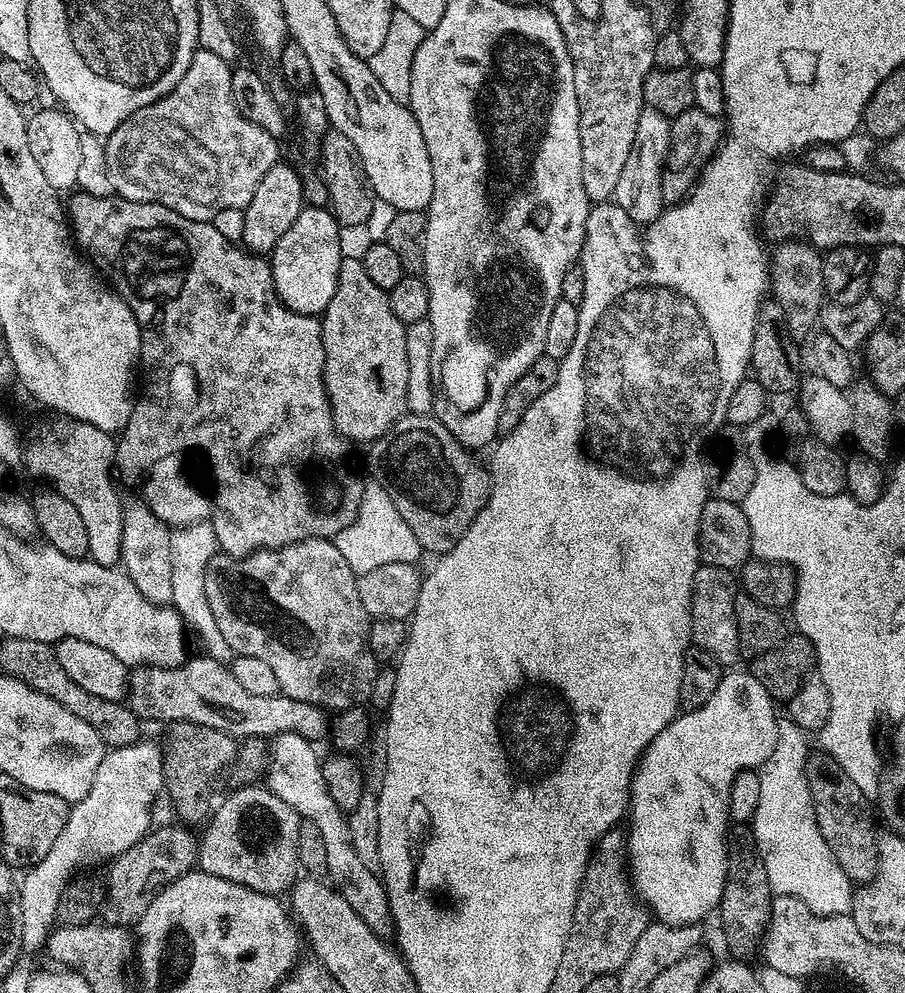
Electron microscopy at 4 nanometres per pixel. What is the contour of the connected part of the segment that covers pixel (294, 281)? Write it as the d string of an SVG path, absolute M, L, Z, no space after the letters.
M305 206L294 226L282 234L278 246L270 253L272 277L276 282L276 293L280 301L298 314L319 317L330 306L334 290L338 286L338 270L342 259L340 252L342 225L324 206Z

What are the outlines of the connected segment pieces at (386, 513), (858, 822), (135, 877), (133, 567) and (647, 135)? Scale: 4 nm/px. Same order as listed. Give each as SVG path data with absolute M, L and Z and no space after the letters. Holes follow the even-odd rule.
M365 487L360 516L334 538L335 544L344 552L346 562L350 562L352 571L357 574L378 570L378 566L390 566L390 562L416 564L422 556L418 538L414 538L414 530L410 530L406 518L398 514L398 506L394 506L391 492L387 487L379 487Z
M823 758L808 765L808 785L812 795L812 805L820 810L816 813L816 820L820 824L822 838L826 838L826 846L834 854L838 866L854 884L868 883L876 876L880 861L880 845L878 831L860 813L860 808L868 804L865 789L857 786L848 775L841 770L840 765L831 758ZM828 808L828 812L824 812Z
M187 827L160 828L149 831L130 850L111 861L106 875L106 895L102 920L106 925L132 926L146 914L151 902L170 882L193 871L198 864L198 840Z
M143 502L127 505L124 508L124 525L120 539L120 559L122 571L131 578L134 586L138 586L145 598L151 604L168 606L172 604L176 577L171 568L170 529L163 524Z
M645 106L640 111L638 130L634 134L634 146L630 150L630 158L626 158L626 166L618 178L614 203L620 208L626 208L632 221L641 226L647 226L653 220L657 220L666 207L662 198L662 174L664 159L668 156L671 129L672 121L669 117Z

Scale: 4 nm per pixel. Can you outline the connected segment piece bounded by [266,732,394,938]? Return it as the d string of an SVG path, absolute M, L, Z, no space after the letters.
M283 732L270 744L270 755L266 760L268 780L266 786L275 796L282 798L286 806L297 812L307 823L316 824L326 846L327 879L333 888L354 906L354 910L382 938L393 935L392 911L388 905L388 891L384 889L383 879L377 873L366 870L365 864L354 851L350 842L348 817L335 804L323 780L322 756L315 752L313 741L302 738L293 732Z

